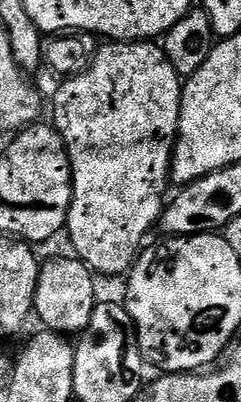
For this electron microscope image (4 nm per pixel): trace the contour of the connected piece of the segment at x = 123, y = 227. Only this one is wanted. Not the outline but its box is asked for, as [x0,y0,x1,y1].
[51,41,182,277]

